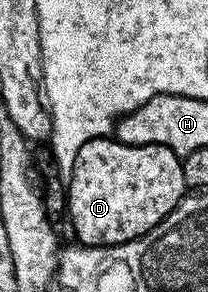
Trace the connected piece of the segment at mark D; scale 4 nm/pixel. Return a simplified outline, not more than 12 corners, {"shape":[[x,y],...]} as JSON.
{"shape":[[95,138],[67,179],[75,241],[141,238],[185,197],[164,146]]}

